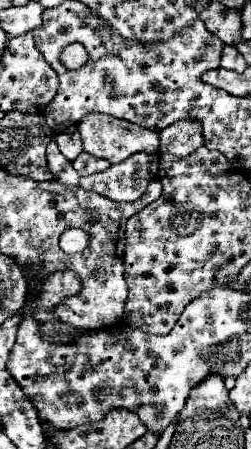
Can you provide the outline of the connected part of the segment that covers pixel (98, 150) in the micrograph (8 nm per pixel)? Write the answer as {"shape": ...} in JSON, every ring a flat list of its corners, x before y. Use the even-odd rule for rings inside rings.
{"shape":[[92,113,88,117,84,117,78,123,78,131,82,135,82,143,84,143,84,151,94,155,94,157,102,157,110,163,122,163,126,161,130,155,138,153,138,151,146,151,146,153,156,153,156,137,154,131,150,129,142,129,140,125,134,125,130,121,124,119,116,119,116,117,108,117,102,113]]}

